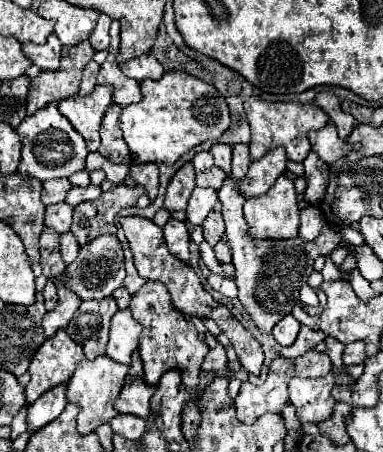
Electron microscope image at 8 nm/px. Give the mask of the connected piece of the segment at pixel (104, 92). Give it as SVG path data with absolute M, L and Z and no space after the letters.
M95 86L89 96L73 96L59 102L61 114L85 138L87 152L97 152L99 148L99 126L109 104L111 88L107 86Z

